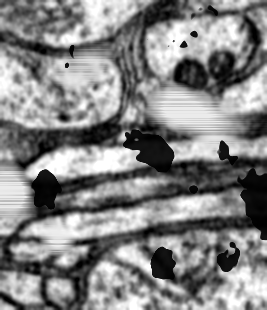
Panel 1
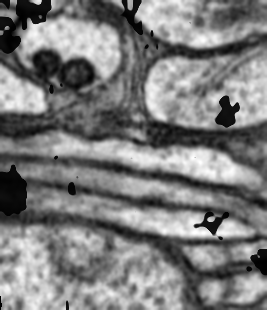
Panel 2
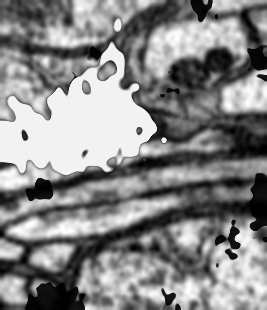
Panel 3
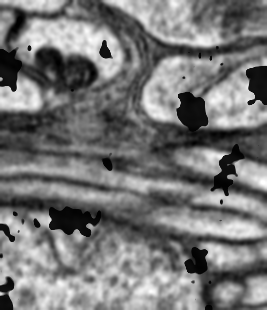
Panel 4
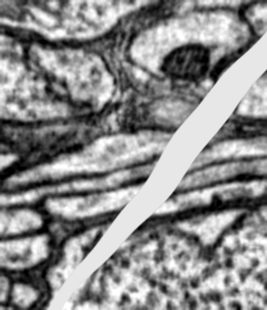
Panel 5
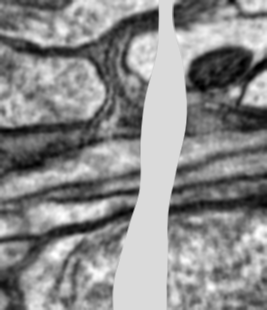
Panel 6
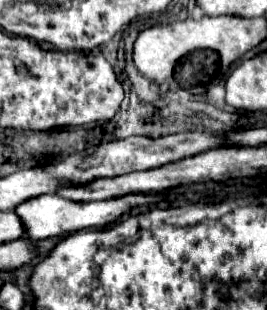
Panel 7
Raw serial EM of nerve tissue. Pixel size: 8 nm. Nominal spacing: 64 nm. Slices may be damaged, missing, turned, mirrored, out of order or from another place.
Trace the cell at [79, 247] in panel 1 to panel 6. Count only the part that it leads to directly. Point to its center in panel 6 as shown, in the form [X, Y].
[7, 254]

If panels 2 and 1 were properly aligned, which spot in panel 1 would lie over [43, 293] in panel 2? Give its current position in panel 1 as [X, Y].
[223, 293]

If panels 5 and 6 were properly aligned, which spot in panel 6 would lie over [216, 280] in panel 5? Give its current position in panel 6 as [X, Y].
[237, 279]

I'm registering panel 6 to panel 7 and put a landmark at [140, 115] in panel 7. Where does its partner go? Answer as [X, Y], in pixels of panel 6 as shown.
[121, 115]

